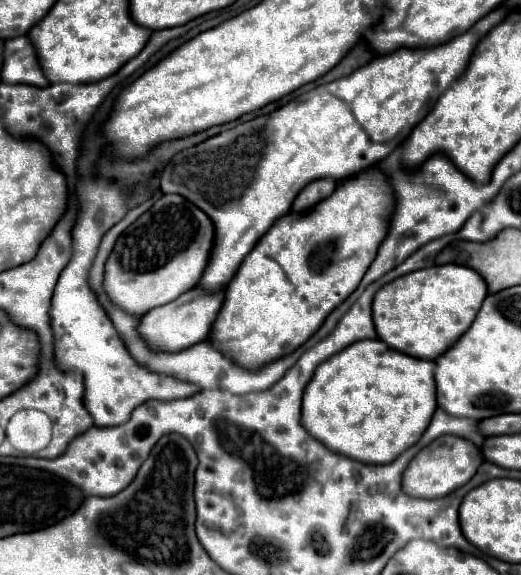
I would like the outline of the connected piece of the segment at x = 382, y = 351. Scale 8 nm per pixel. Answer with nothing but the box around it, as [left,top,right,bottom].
[301,339,437,463]

